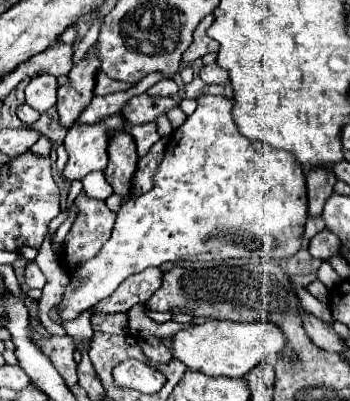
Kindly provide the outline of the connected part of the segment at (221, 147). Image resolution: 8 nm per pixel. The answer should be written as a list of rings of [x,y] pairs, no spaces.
[[[202,95],[198,97],[198,107],[196,111],[186,119],[186,123],[182,127],[178,127],[168,145],[166,145],[166,153],[164,153],[164,159],[154,175],[154,187],[152,191],[148,193],[142,193],[138,197],[134,197],[132,201],[126,201],[122,203],[120,211],[118,211],[118,217],[116,217],[116,223],[114,223],[114,231],[112,231],[112,237],[104,243],[102,251],[98,257],[90,259],[90,263],[84,263],[80,269],[78,269],[78,275],[72,275],[70,277],[70,283],[68,283],[68,289],[64,293],[64,299],[58,307],[62,307],[62,317],[64,319],[74,319],[76,315],[80,315],[82,311],[86,309],[92,309],[98,301],[106,299],[108,295],[112,295],[118,285],[128,279],[130,275],[134,273],[140,273],[148,267],[158,267],[162,263],[168,263],[168,261],[212,261],[212,259],[236,259],[236,257],[252,257],[252,259],[284,259],[284,257],[290,257],[294,255],[298,249],[300,249],[300,243],[302,243],[302,233],[304,233],[304,223],[308,219],[306,215],[306,175],[302,173],[302,169],[298,169],[298,163],[294,163],[294,157],[282,149],[272,149],[268,147],[266,143],[262,141],[250,141],[246,139],[236,123],[232,121],[232,99],[226,99],[226,97],[214,97],[214,95]]]

